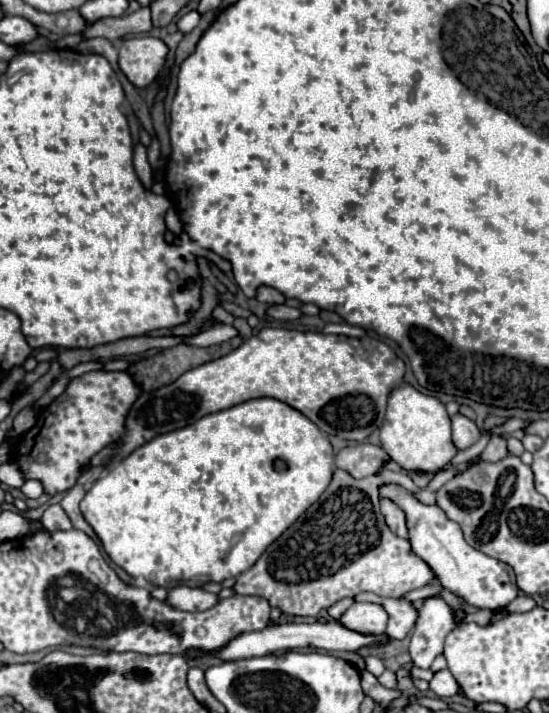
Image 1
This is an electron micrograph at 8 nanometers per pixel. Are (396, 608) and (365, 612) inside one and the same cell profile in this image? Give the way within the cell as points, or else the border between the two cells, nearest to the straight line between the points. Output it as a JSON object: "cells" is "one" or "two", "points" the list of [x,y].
{"cells":"two","points":[[362,600],[364,602],[378,603],[383,606],[383,609],[385,609],[388,615],[388,625],[385,634]]}

